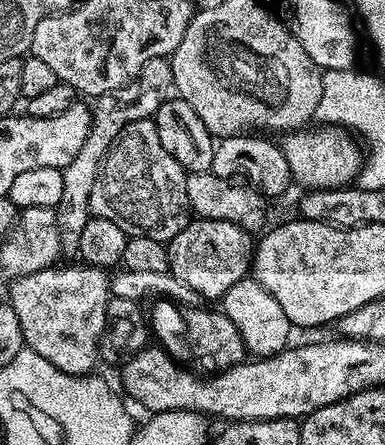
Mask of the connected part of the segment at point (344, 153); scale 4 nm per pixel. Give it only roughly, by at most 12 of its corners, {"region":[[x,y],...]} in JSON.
{"region":[[343,127],[289,132],[293,182],[308,191],[351,186],[362,168]]}

